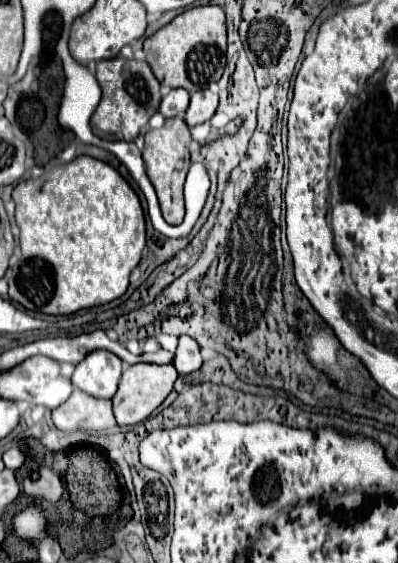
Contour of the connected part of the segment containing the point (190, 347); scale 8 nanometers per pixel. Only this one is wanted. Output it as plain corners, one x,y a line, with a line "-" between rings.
188,335
178,337
178,347
176,347
172,365
176,367
176,371
180,375
188,375
188,373
200,369
202,357
200,357
200,349
192,337
188,337

